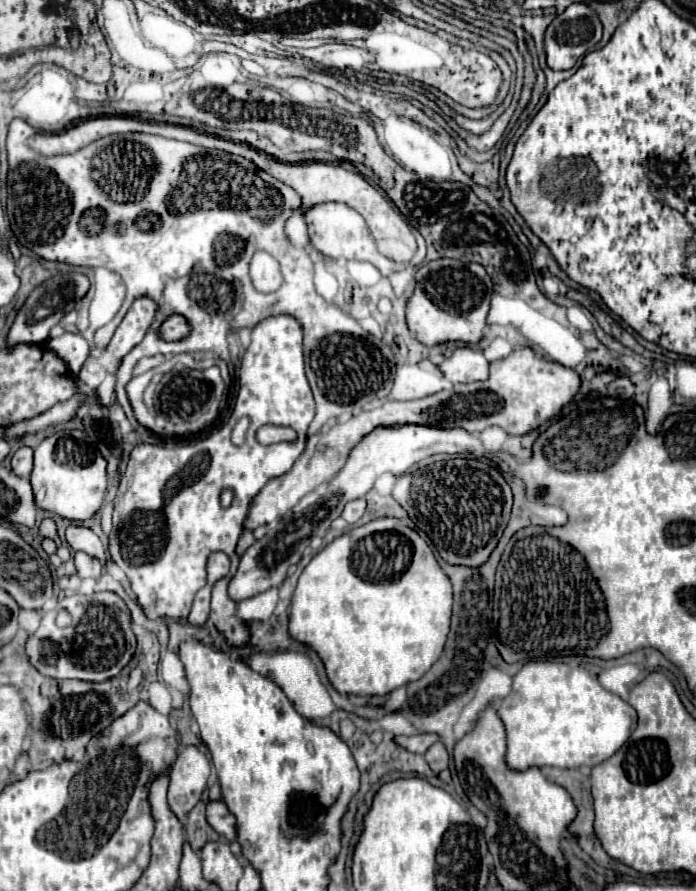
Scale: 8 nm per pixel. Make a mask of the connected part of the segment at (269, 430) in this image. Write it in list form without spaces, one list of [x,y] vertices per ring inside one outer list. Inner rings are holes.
[[[261,426],[257,430],[257,440],[263,445],[277,444],[279,442],[295,442],[296,432],[291,427],[283,426]]]

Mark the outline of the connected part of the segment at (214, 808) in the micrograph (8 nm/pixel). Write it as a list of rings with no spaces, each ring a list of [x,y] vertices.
[[[215,800],[207,804],[207,822],[209,826],[217,832],[227,836],[231,842],[235,842],[235,818],[233,814],[227,810],[225,802]]]

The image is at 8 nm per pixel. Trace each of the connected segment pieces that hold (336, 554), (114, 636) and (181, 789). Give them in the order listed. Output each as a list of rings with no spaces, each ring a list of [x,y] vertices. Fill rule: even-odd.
[[[379,518],[379,520],[371,520],[365,526],[359,526],[347,534],[343,534],[341,538],[333,540],[331,544],[327,544],[319,554],[313,556],[313,560],[307,564],[307,568],[301,572],[297,588],[293,592],[293,600],[291,600],[291,616],[289,616],[289,634],[293,640],[305,644],[309,650],[315,650],[325,666],[327,678],[331,682],[331,686],[339,692],[339,694],[355,694],[355,696],[383,696],[389,694],[391,690],[405,686],[409,682],[415,682],[417,678],[421,678],[441,656],[443,652],[443,644],[447,640],[449,634],[449,622],[451,622],[451,604],[453,604],[453,588],[451,582],[447,578],[447,574],[439,568],[431,548],[427,546],[427,542],[411,528],[407,528],[401,520],[397,518]]]
[[[101,592],[101,594],[93,594],[93,596],[61,598],[57,602],[57,608],[49,610],[43,616],[39,630],[27,638],[25,650],[27,650],[31,666],[37,672],[41,672],[43,676],[49,676],[49,678],[79,678],[79,680],[89,680],[89,682],[109,680],[109,678],[117,676],[127,666],[127,662],[133,658],[133,652],[135,652],[135,634],[131,630],[129,610],[127,610],[125,602],[113,592]],[[59,610],[65,610],[69,614],[69,624],[67,626],[57,624],[57,612]]]
[[[185,746],[179,750],[171,770],[169,806],[181,820],[185,820],[189,810],[199,802],[207,786],[209,772],[209,760],[197,746]]]

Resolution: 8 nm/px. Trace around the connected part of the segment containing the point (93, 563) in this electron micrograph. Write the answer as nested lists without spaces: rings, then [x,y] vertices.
[[[75,552],[75,566],[77,566],[77,574],[81,578],[97,578],[101,576],[101,564],[99,560],[87,556],[85,552]]]

